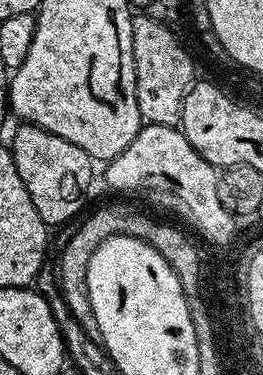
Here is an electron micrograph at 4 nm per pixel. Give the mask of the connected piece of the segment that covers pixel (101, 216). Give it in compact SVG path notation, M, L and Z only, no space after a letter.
M111 204L108 208L89 212L82 217L83 225L68 238L67 245L59 256L59 288L63 291L63 300L67 303L68 310L71 311L70 319L75 324L83 320L83 284L87 281L87 263L89 258L93 258L97 246L101 246L101 242L105 242L110 236L136 236L139 240L147 241L165 257L173 271L177 268L195 268L196 256L193 248L197 244L194 239L190 240L186 236L188 233L182 227L179 229L171 224L162 224L127 204Z

